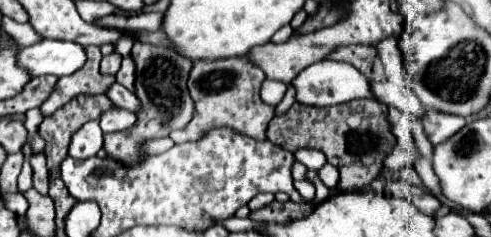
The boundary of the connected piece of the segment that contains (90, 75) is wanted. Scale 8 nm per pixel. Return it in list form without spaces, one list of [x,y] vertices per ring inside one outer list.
[[[85,46],[85,54],[87,54],[87,62],[83,64],[83,68],[79,68],[77,72],[73,72],[69,76],[61,76],[57,80],[53,92],[41,104],[43,116],[49,116],[63,104],[67,104],[67,100],[71,100],[79,94],[101,94],[101,92],[105,92],[105,88],[109,88],[113,84],[113,76],[101,74],[101,70],[99,70],[101,50],[97,46]]]

